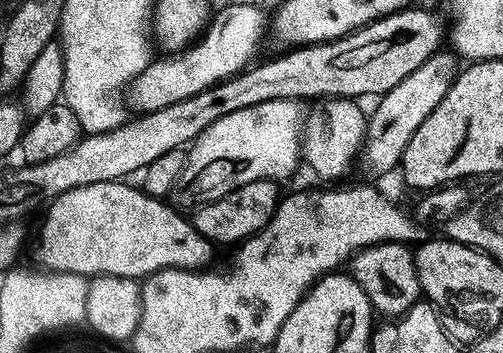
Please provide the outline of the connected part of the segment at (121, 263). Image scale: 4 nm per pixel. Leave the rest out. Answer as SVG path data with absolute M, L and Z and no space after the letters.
M124 180L91 183L75 187L59 195L48 206L49 214L41 225L41 242L37 245L37 257L46 270L75 272L92 279L98 275L107 277L131 277L144 279L161 269L200 270L213 257L214 242L204 237L188 216L176 213L162 198L153 197L144 188L125 185Z

